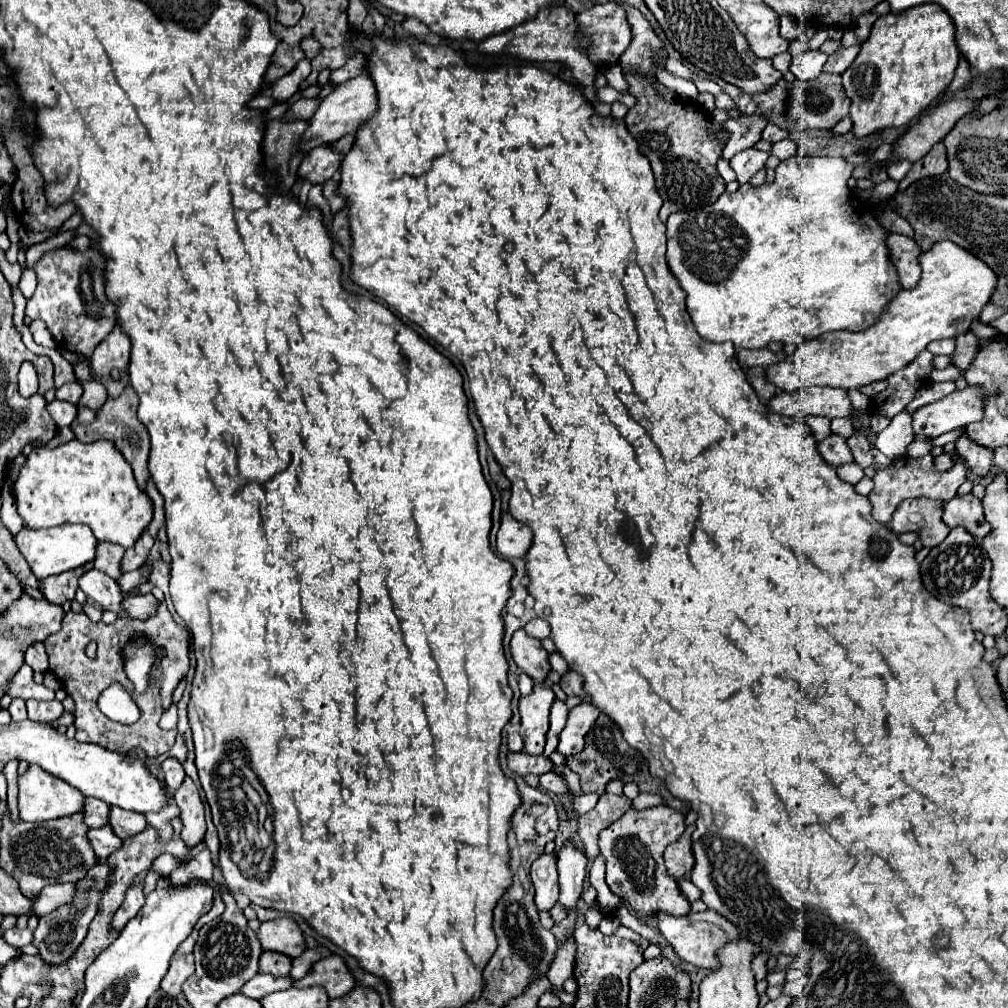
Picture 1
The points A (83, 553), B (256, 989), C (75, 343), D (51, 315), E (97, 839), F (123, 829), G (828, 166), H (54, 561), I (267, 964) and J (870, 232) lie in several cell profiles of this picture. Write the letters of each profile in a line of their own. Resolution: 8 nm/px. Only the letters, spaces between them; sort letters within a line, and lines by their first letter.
A H
B
C D
E
F
G J
I

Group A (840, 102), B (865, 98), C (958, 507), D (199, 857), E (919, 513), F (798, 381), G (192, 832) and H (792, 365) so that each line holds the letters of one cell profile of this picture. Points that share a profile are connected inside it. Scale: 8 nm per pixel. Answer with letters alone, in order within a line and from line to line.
A
B
C
D
E
F H
G

